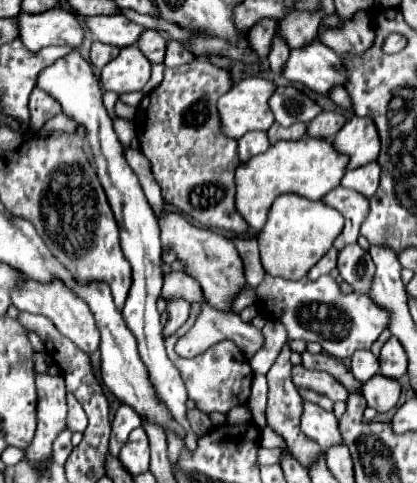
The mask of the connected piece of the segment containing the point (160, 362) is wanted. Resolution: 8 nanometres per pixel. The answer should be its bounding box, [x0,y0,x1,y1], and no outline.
[36,50,196,462]

